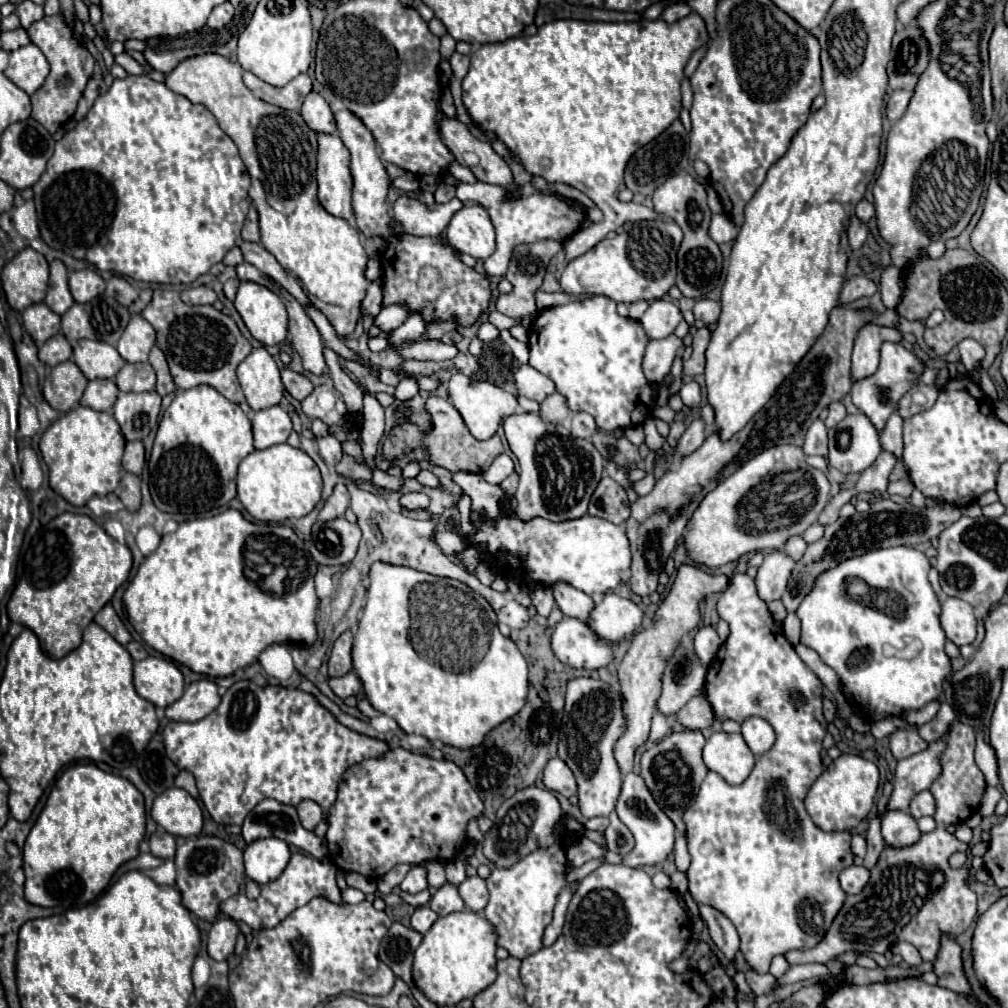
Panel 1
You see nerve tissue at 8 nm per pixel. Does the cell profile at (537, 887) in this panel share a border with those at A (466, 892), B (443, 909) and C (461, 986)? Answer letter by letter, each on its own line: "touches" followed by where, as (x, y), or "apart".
A: touches (488, 894)
B: apart
C: touches (493, 927)

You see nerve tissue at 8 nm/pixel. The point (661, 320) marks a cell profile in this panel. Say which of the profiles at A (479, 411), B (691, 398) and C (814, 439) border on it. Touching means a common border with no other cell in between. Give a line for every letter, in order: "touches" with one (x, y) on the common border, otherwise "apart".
A: apart
B: apart
C: apart

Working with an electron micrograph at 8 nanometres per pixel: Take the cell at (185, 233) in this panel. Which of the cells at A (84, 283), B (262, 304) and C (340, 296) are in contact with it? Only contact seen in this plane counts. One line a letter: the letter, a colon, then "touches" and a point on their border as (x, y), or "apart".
A: touches (96, 268)
B: apart
C: touches (222, 131)

